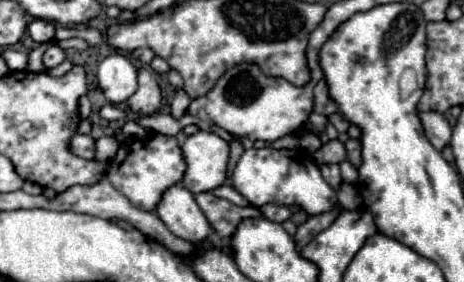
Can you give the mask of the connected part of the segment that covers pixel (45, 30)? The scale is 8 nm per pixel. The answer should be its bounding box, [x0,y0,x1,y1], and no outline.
[27,20,55,42]

